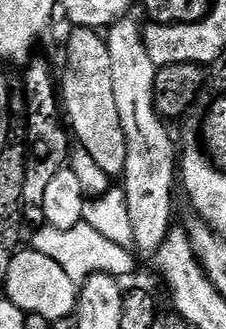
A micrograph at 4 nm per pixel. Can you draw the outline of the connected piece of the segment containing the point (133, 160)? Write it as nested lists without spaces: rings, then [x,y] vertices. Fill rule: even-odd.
[[[128,16],[114,22],[106,31],[107,47],[109,48],[109,65],[113,68],[113,96],[117,99],[117,116],[121,116],[121,128],[125,132],[125,168],[121,175],[121,188],[125,192],[129,224],[133,224],[134,249],[140,255],[158,251],[159,246],[167,238],[173,228],[171,223],[171,200],[177,190],[177,146],[167,131],[168,123],[155,111],[153,100],[153,84],[157,67],[149,54],[145,52],[143,31],[140,23]]]

